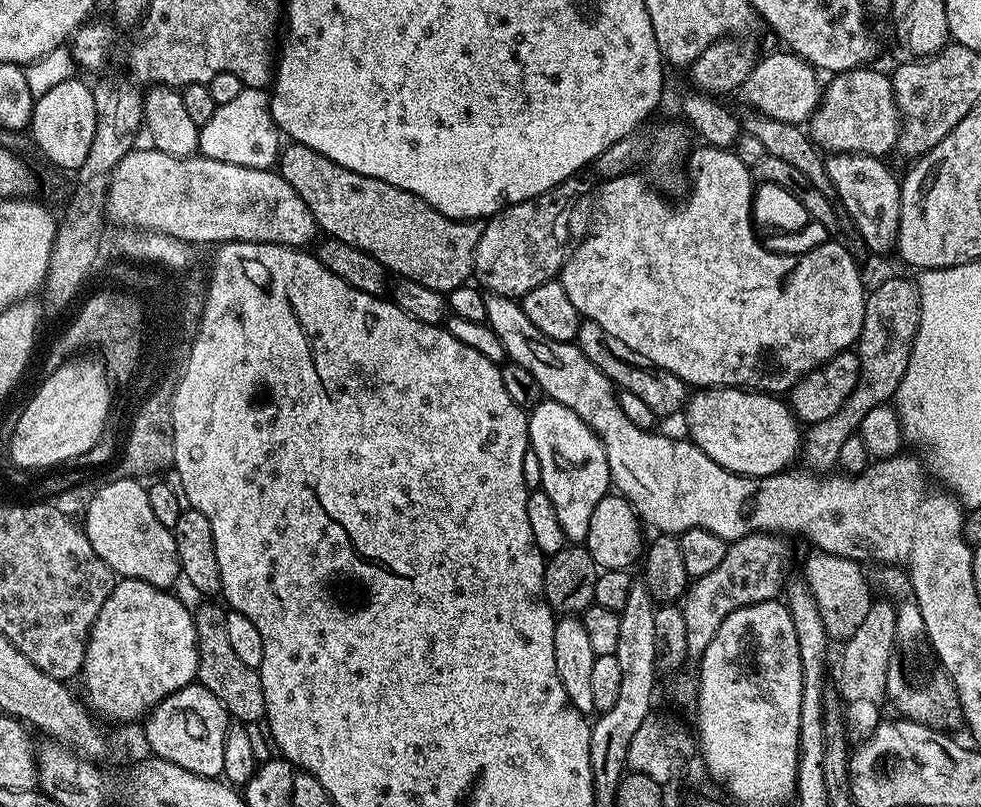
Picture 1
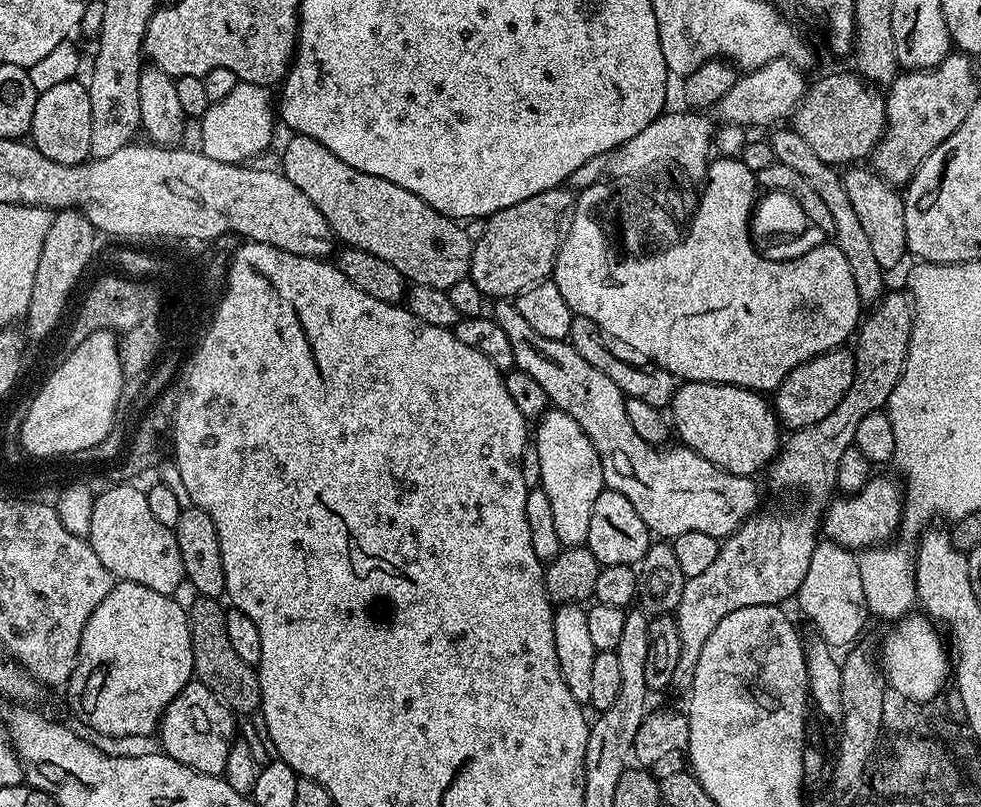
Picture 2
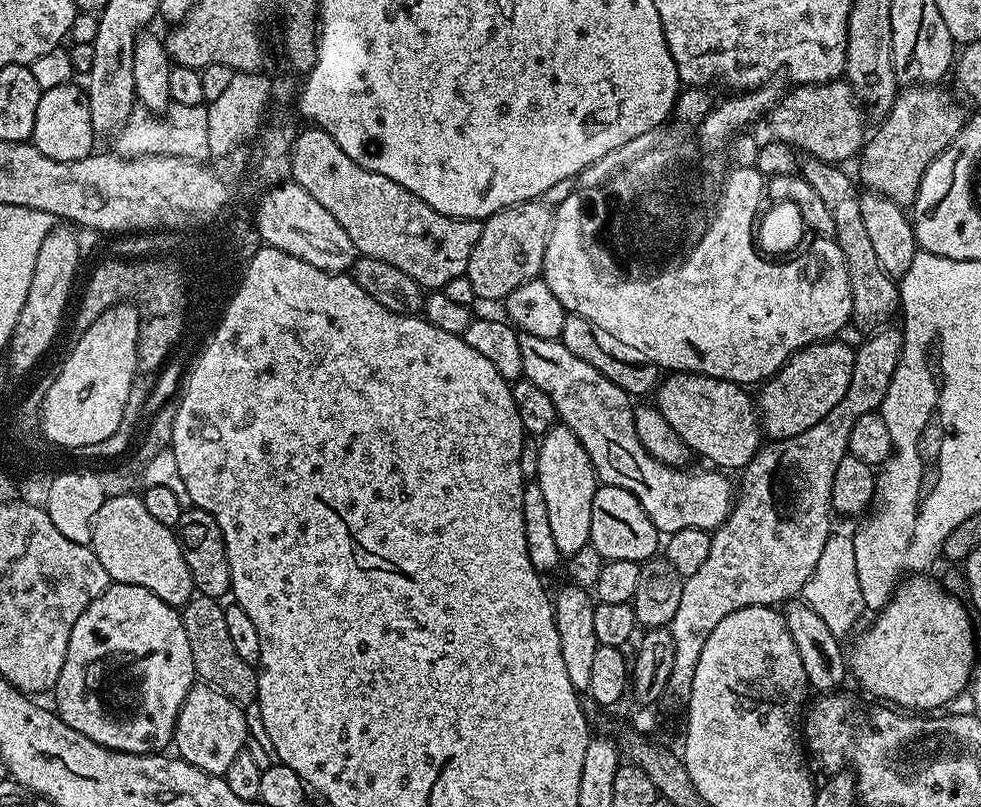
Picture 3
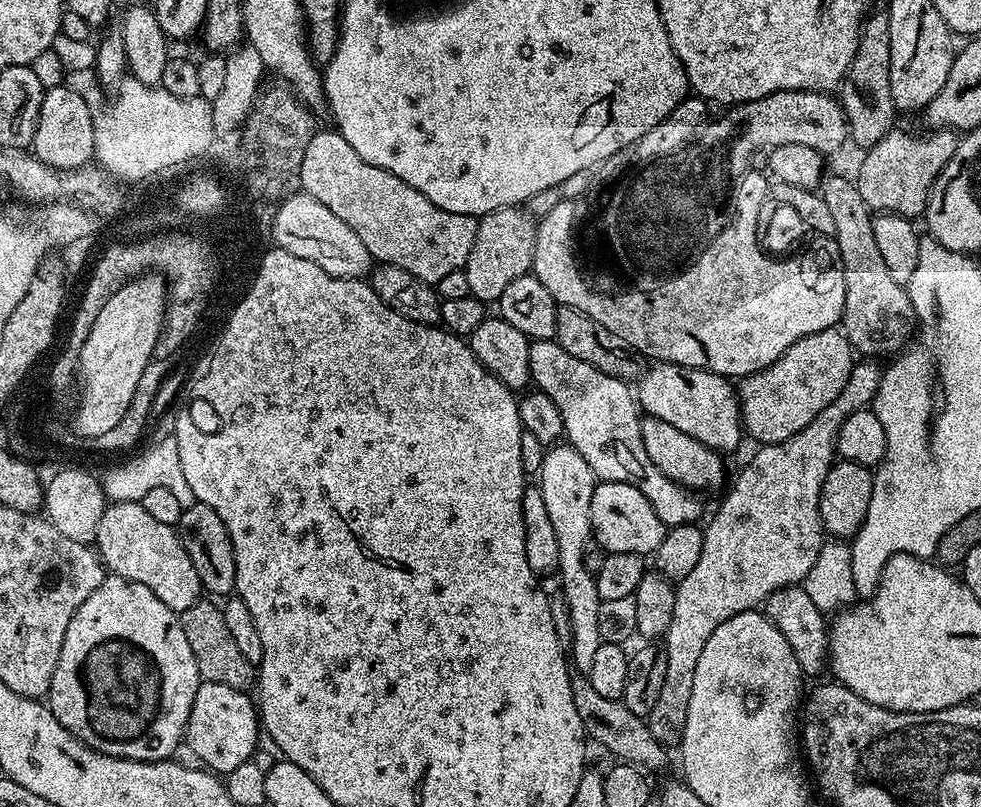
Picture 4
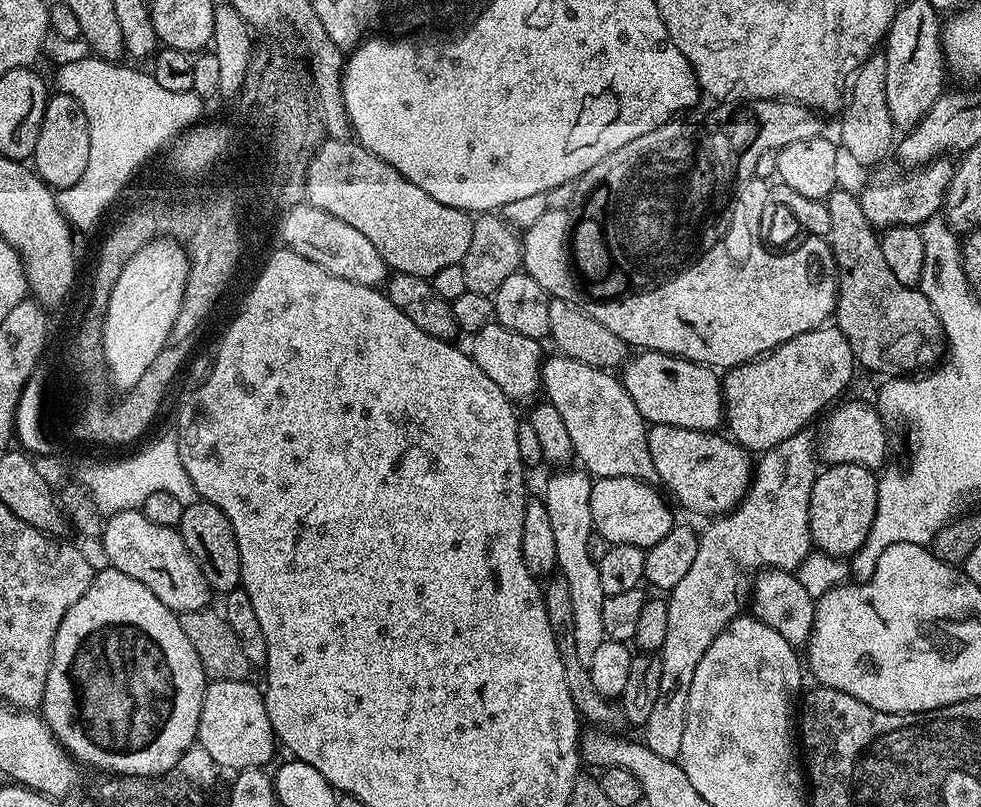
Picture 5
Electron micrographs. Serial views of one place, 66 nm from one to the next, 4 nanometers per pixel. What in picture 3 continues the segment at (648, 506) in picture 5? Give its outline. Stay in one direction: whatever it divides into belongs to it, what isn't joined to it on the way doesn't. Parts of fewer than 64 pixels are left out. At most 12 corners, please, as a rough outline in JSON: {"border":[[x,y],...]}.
{"border":[[600,484],[590,543],[604,561],[643,562],[662,533],[630,490]]}

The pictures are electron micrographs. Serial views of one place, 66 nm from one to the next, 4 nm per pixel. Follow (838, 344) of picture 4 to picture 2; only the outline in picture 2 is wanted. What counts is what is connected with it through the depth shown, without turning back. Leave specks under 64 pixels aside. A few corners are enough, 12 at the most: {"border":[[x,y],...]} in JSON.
{"border":[[839,347],[807,360],[774,393],[785,429],[822,422],[854,382]]}

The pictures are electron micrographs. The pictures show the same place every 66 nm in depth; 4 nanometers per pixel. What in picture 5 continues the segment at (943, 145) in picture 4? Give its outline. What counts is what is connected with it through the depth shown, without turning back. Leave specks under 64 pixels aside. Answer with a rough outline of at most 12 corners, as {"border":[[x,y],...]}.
{"border":[[929,160],[868,184],[877,230],[915,228],[941,211],[953,161]]}

